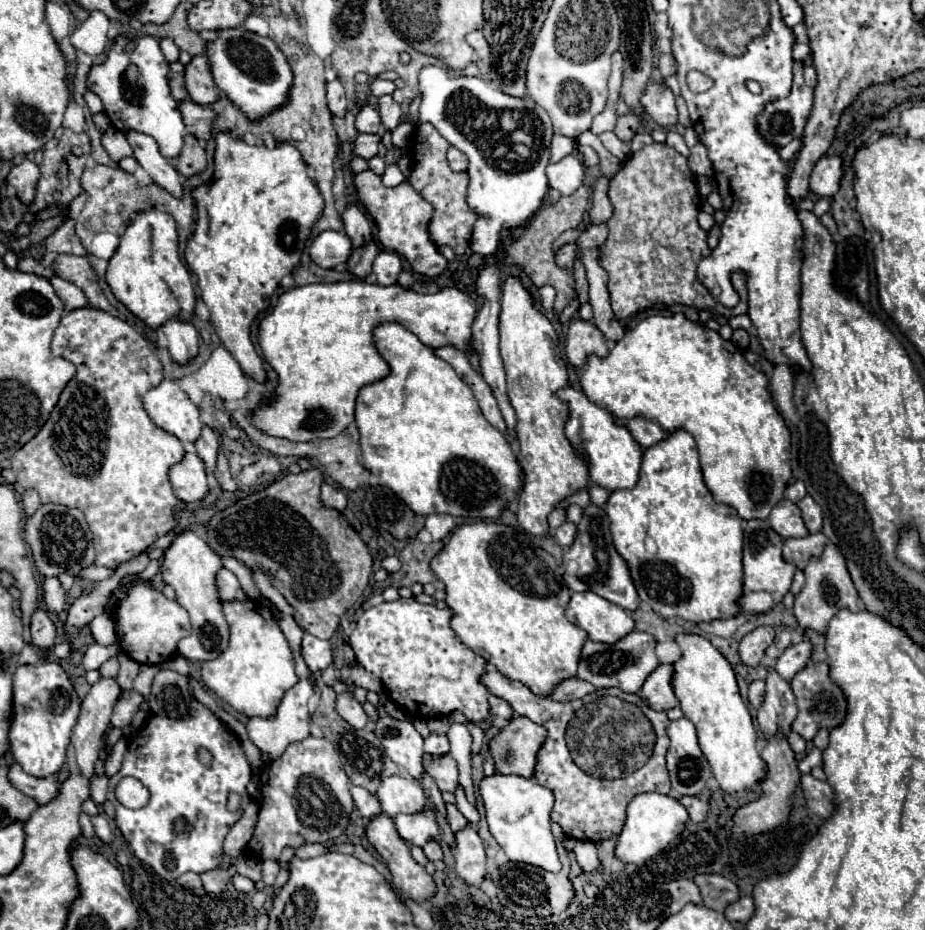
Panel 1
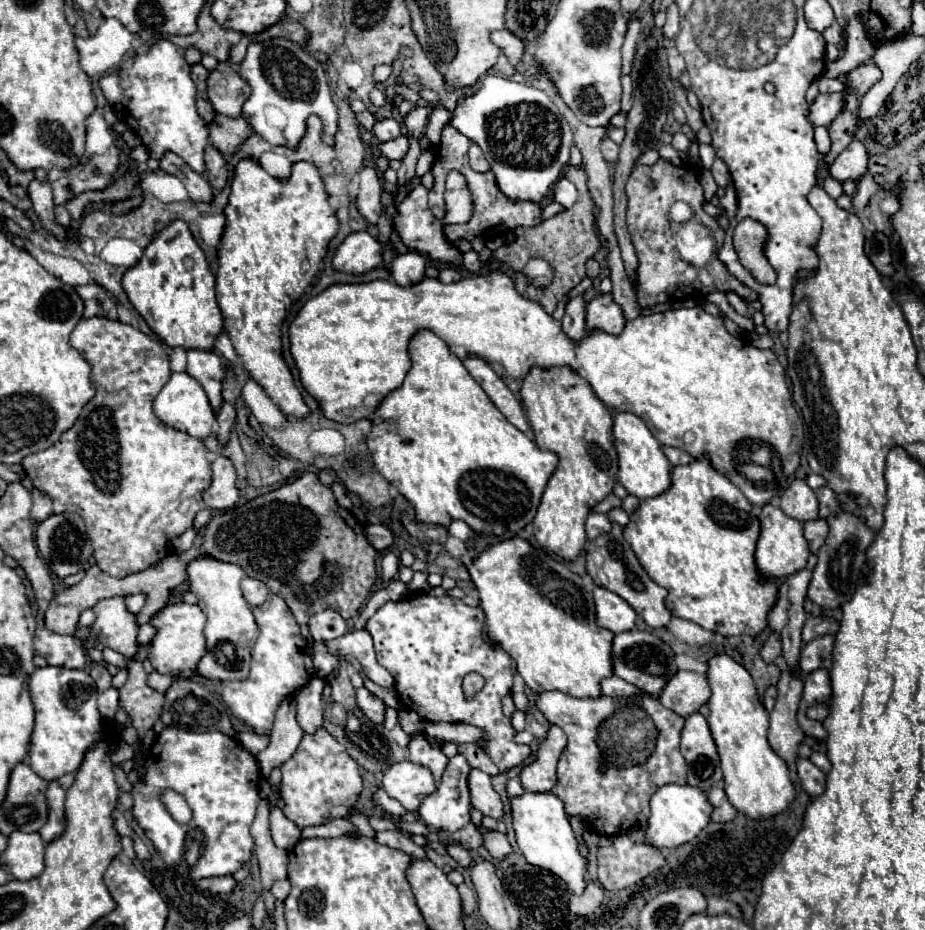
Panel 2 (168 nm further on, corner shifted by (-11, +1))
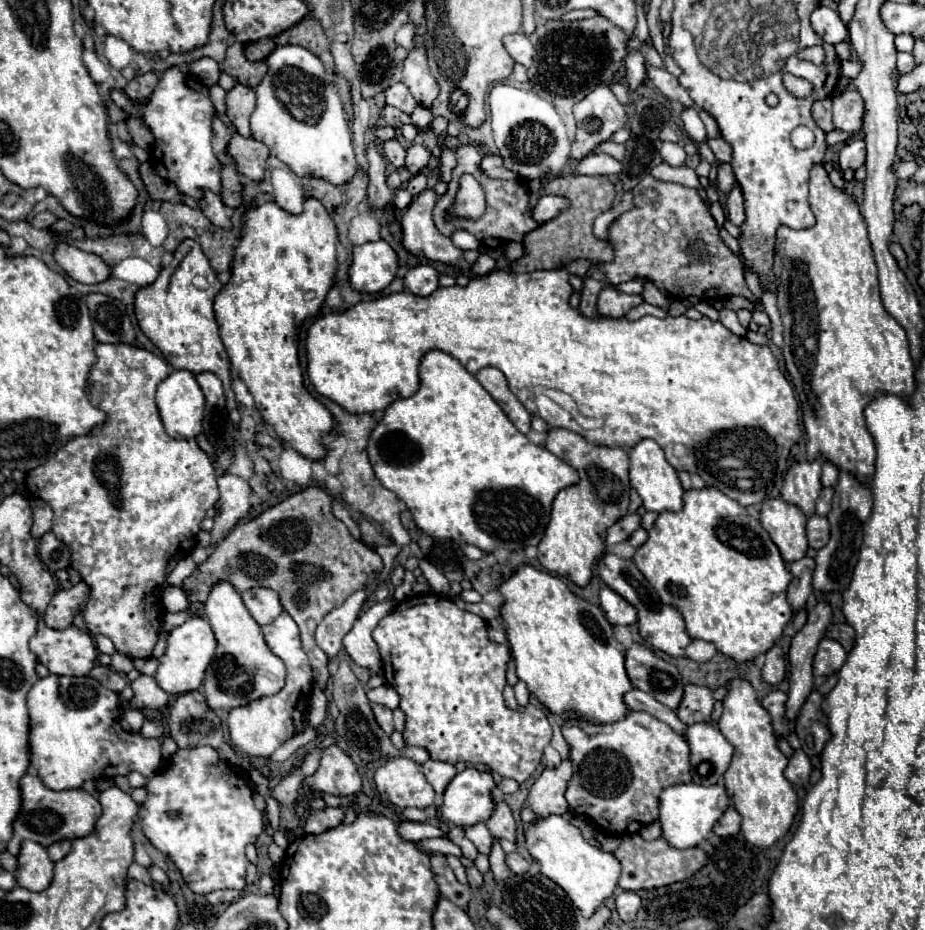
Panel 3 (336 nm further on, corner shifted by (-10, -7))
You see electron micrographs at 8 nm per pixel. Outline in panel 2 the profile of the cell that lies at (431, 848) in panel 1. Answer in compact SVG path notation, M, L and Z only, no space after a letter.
M446 844L446 854L448 854L448 856L452 856L452 858L454 858L460 866L464 866L464 868L468 868L468 866L472 864L472 858L470 858L468 850L466 850L466 848L462 848L462 846Z

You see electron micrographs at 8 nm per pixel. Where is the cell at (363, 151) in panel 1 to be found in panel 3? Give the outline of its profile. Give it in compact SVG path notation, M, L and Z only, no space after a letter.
M413 144L413 146L407 150L405 168L407 168L411 174L419 174L423 168L427 168L429 160L431 160L431 152L429 152L425 146Z

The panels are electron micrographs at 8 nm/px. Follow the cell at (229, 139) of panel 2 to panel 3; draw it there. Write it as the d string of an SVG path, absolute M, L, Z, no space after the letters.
M233 134L229 152L235 158L237 170L247 176L253 182L261 182L265 176L265 162L269 158L269 148L255 140L255 138L243 138L239 134Z

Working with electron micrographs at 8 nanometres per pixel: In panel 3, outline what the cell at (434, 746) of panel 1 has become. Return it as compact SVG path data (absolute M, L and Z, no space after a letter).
M475 768L463 770L447 786L447 792L443 796L443 806L439 808L441 818L447 822L453 822L457 826L471 826L477 822L487 822L495 810L495 800L493 800L495 788L497 788L497 784L489 772L479 772Z

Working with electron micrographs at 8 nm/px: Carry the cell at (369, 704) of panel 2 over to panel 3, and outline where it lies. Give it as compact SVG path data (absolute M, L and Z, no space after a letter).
M373 704L373 712L375 712L375 718L379 720L379 726L383 728L383 732L387 732L389 736L395 732L393 728L393 712L381 704Z

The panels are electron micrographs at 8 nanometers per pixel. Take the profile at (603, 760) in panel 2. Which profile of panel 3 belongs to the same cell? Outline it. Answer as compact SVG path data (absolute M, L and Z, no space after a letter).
M629 712L625 720L599 726L587 724L585 720L569 720L563 724L563 736L571 746L573 760L573 778L567 788L569 808L573 814L589 816L589 820L593 820L605 834L613 836L637 834L643 826L659 818L659 796L667 786L691 782L687 740L647 712Z

